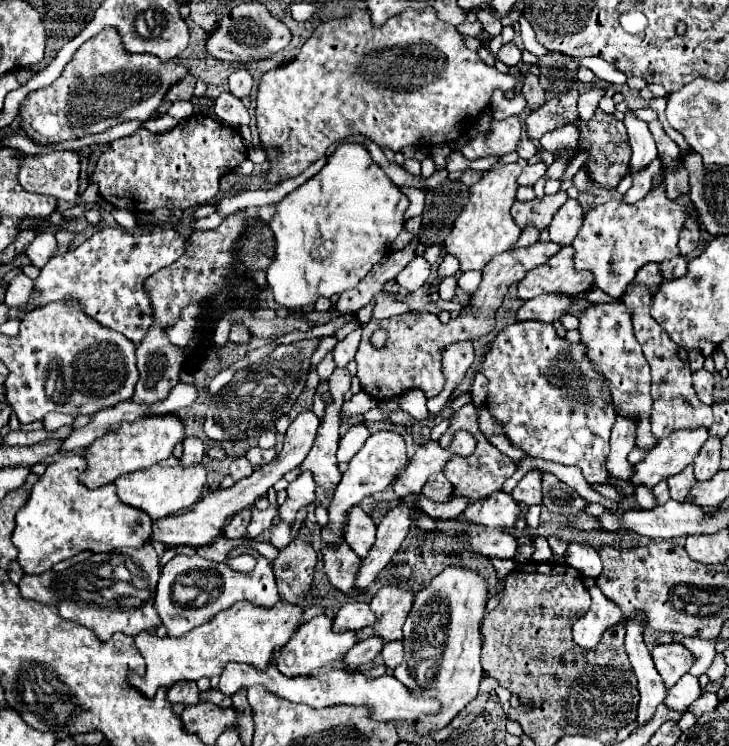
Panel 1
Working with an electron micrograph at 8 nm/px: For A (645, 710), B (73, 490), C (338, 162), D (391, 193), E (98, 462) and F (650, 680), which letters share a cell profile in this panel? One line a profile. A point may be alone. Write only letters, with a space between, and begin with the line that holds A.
A F
B
C D
E

